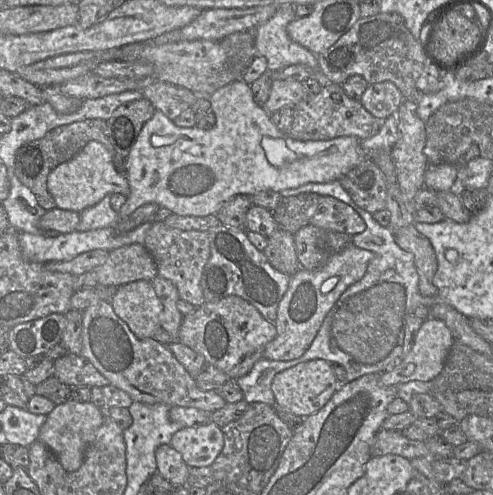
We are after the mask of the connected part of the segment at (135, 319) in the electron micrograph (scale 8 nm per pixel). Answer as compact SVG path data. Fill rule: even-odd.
M137 280L117 287L111 304L139 339L152 338L160 328L163 304L151 281Z

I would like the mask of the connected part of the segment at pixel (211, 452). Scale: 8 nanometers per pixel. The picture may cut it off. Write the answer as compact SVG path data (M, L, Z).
M210 422L181 429L174 434L170 445L182 455L189 467L208 467L222 452L224 435L222 428Z

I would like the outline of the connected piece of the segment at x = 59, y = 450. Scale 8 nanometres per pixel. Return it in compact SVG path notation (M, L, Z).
M69 400L64 404L56 405L54 410L47 415L47 419L40 429L38 440L52 451L66 471L74 472L82 466L85 451L94 440L96 431L101 427L103 421L103 411L93 403Z

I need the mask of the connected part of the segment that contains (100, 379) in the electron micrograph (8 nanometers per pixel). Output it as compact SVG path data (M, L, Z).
M70 354L54 361L54 376L72 386L104 388L109 381L82 355Z

